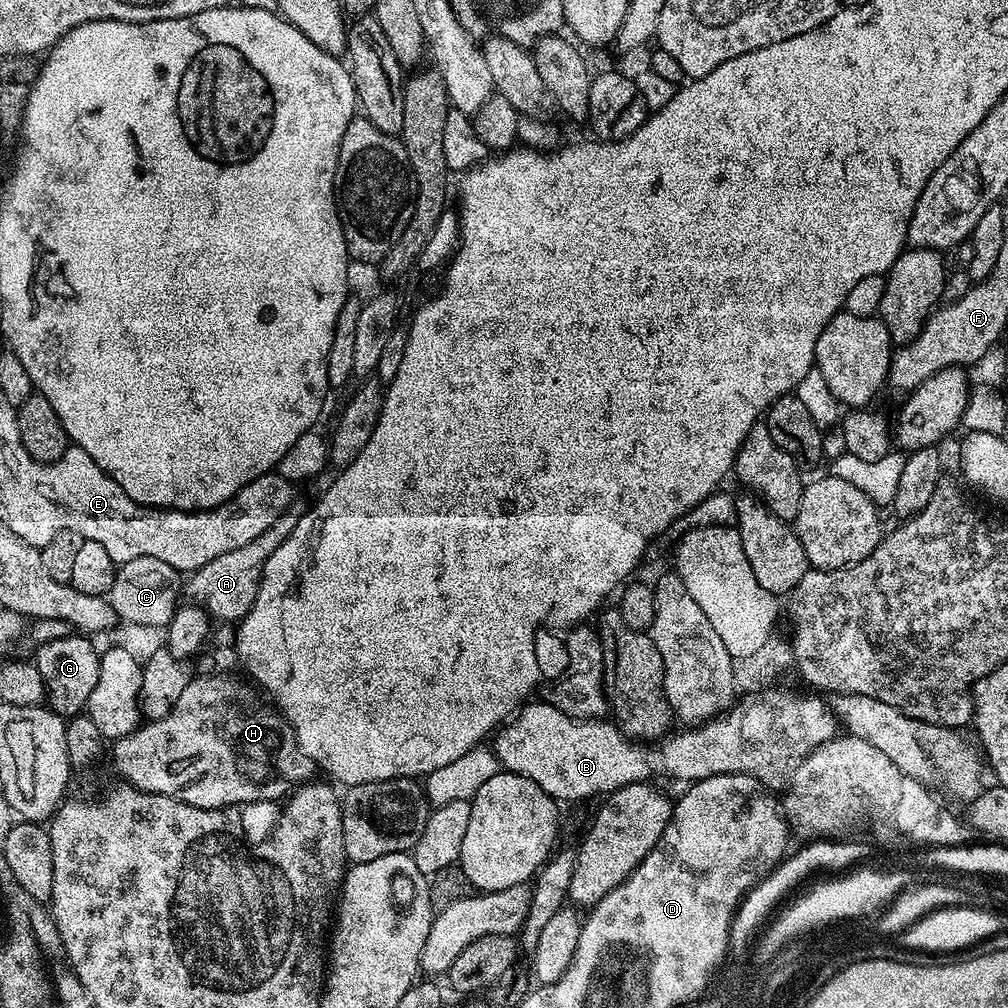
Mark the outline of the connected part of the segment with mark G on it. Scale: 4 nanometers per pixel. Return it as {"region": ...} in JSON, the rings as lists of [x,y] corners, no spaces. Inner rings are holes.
{"region":[[[73,634],[47,640],[35,649],[34,663],[44,683],[46,704],[57,716],[71,718],[81,715],[87,709],[90,694],[94,694],[94,686],[98,686],[100,652],[88,640],[91,639],[87,635]]]}

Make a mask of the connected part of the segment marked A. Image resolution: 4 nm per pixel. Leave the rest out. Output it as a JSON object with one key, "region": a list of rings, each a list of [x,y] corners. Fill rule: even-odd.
{"region":[[[300,502],[293,503],[287,512],[283,512],[270,526],[270,530],[262,530],[254,542],[246,542],[246,546],[238,546],[238,550],[230,550],[230,554],[222,554],[214,558],[214,562],[206,562],[197,572],[191,573],[183,581],[182,592],[185,597],[189,596],[193,605],[199,606],[208,613],[213,621],[224,620],[220,622],[239,622],[244,619],[245,614],[254,606],[254,598],[258,594],[258,586],[262,578],[262,570],[266,566],[266,560],[278,546],[294,530],[294,526],[300,520],[306,511],[305,505]]]}

